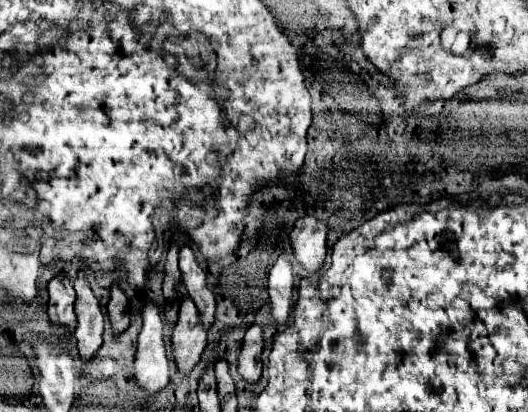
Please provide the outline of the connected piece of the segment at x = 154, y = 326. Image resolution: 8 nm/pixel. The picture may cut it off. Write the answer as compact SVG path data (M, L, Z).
M147 301L143 311L143 329L137 337L135 379L149 391L165 387L169 381L169 359L163 341L163 321L153 301Z

